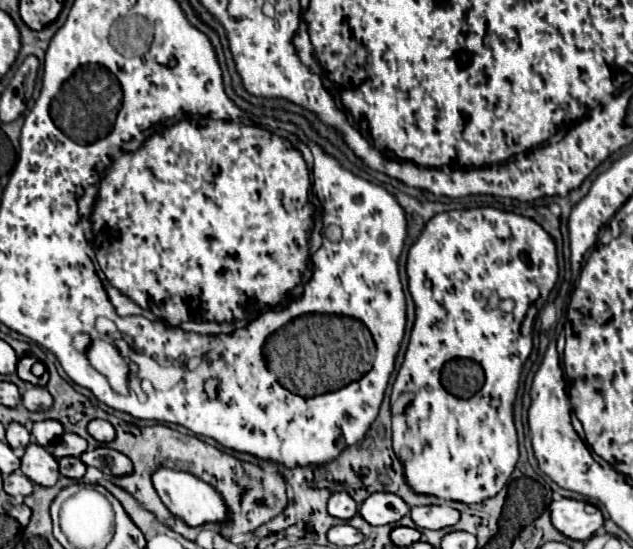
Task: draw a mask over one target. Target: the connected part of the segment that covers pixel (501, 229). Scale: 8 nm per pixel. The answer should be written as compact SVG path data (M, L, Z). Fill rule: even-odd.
M483 206L483 208L467 208L467 210L451 210L451 212L443 212L433 216L427 224L425 230L421 232L419 240L411 246L409 250L409 258L407 258L407 276L409 276L409 292L415 300L415 324L413 324L413 332L411 332L411 340L409 340L409 348L405 354L405 360L399 368L399 374L395 378L393 384L393 394L391 398L397 400L403 392L413 392L415 398L413 402L407 406L407 410L401 416L393 416L393 450L397 454L397 458L403 464L403 472L405 472L405 482L409 484L409 488L415 494L429 494L429 496L437 496L441 500L455 500L455 502L465 502L465 504L475 504L475 502L483 502L487 498L493 498L509 480L509 476L515 470L515 464L519 460L519 444L517 444L517 430L515 430L515 422L513 422L513 402L517 396L517 388L519 388L519 378L521 378L521 370L525 360L531 354L531 338L521 334L521 322L529 310L529 306L537 306L541 308L541 304L547 300L551 288L557 282L557 274L559 274L559 266L557 266L557 250L555 250L555 242L553 238L549 238L549 234L531 218L513 214L513 212L503 212L491 206ZM489 292L497 292L499 300L513 300L515 306L511 312L503 312L501 308L487 308L487 300L489 300ZM469 356L471 360L479 362L481 368L485 370L485 384L483 388L469 400L461 400L461 398L453 398L443 385L441 384L440 372L445 362L453 360L453 358L463 358Z

